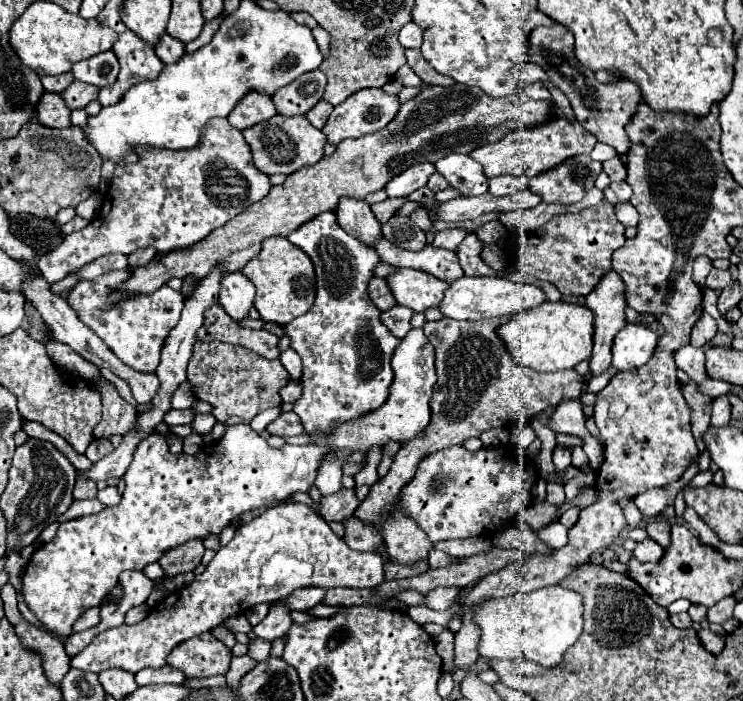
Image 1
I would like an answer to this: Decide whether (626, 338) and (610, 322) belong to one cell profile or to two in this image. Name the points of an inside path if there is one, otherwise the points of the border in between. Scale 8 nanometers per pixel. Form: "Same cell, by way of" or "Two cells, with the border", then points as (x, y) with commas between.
Two cells, with the border (611, 365), (611, 349), (614, 343), (614, 338), (616, 337), (616, 334), (618, 334), (618, 332), (622, 330), (624, 326), (626, 326), (627, 322)

